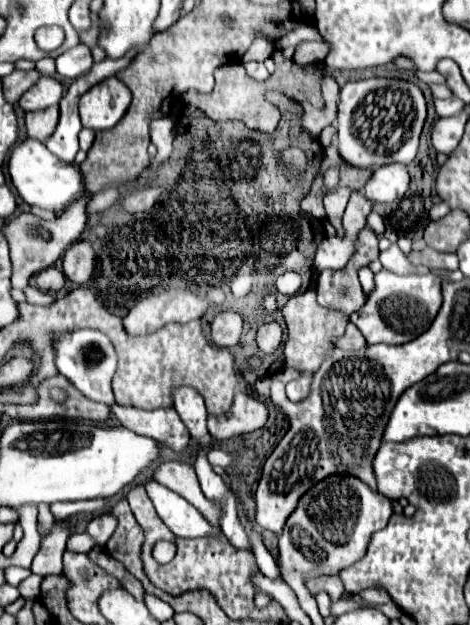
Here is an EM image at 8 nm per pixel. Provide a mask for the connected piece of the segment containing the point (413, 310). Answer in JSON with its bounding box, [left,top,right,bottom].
[351,270,441,344]

